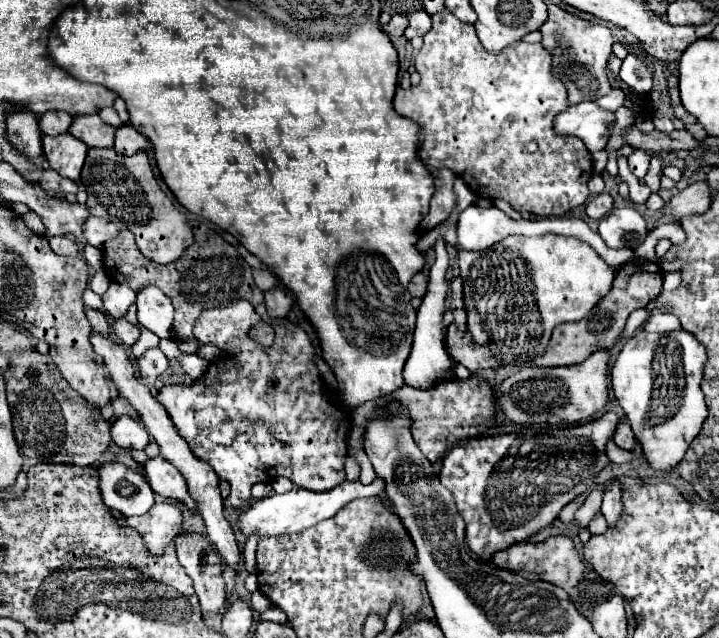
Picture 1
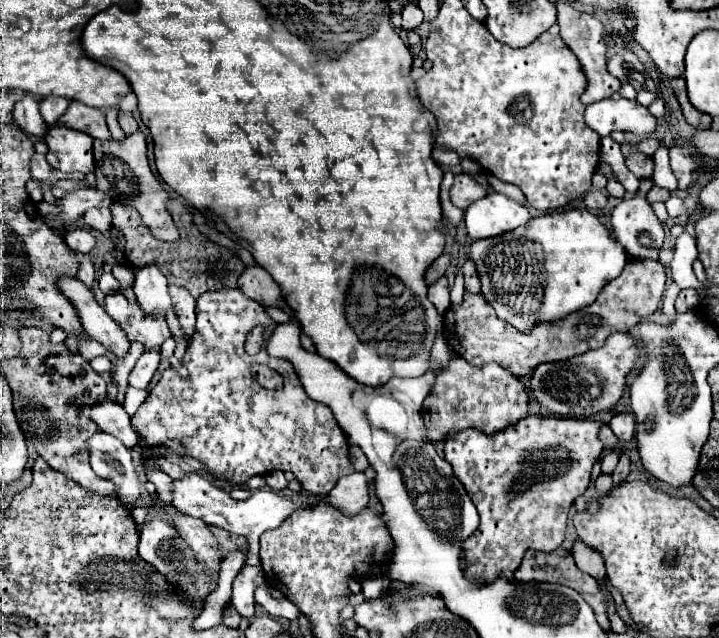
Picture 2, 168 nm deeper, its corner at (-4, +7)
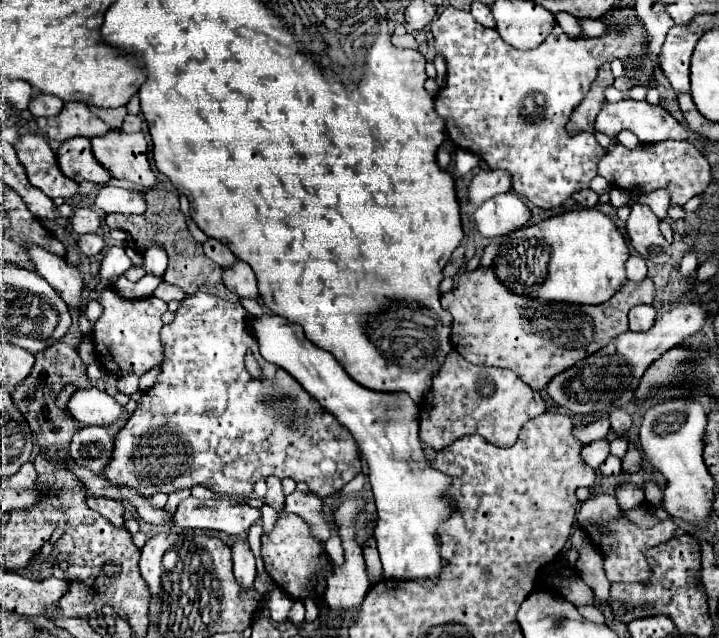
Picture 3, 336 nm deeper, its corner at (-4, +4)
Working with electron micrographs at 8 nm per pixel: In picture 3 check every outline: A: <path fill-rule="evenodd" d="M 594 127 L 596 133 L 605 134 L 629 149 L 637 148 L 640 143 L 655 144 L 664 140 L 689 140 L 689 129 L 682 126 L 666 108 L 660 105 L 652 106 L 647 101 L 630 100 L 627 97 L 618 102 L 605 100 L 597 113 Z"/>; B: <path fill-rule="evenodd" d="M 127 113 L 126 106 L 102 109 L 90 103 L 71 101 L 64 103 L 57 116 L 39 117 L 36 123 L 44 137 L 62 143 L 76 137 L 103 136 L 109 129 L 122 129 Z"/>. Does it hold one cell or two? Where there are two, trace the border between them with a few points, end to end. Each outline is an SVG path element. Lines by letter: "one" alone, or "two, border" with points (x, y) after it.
A: two, border (616, 139), (624, 129), (628, 129), (640, 142)
B: two, border (88, 103), (87, 105), (91, 110), (110, 128)

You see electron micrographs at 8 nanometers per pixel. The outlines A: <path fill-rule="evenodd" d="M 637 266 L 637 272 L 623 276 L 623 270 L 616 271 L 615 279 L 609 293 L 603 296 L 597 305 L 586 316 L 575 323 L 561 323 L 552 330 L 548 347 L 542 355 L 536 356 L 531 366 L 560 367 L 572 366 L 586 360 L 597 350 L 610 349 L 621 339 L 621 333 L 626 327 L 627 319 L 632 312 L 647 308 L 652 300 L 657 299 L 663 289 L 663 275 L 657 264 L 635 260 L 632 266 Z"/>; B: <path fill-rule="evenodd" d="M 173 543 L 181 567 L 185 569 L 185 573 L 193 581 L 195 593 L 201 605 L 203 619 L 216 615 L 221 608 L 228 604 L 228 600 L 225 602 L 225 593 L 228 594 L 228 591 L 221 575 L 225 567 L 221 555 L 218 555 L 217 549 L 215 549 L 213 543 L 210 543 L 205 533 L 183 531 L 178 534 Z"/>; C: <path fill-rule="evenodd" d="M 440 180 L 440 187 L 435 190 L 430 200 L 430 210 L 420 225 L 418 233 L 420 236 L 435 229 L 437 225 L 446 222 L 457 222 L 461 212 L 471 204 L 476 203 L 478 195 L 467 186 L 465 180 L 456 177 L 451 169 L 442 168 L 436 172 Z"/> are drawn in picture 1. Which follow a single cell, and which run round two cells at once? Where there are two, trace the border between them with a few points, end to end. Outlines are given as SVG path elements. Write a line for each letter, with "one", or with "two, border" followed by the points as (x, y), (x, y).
A: one
B: one
C: two, border (456, 177), (453, 182), (455, 203), (448, 215), (449, 221)

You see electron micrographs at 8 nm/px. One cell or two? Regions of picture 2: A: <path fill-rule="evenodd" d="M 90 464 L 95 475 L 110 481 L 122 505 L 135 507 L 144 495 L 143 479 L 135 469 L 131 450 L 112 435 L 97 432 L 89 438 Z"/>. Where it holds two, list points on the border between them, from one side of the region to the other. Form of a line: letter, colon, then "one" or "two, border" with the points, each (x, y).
A: one

